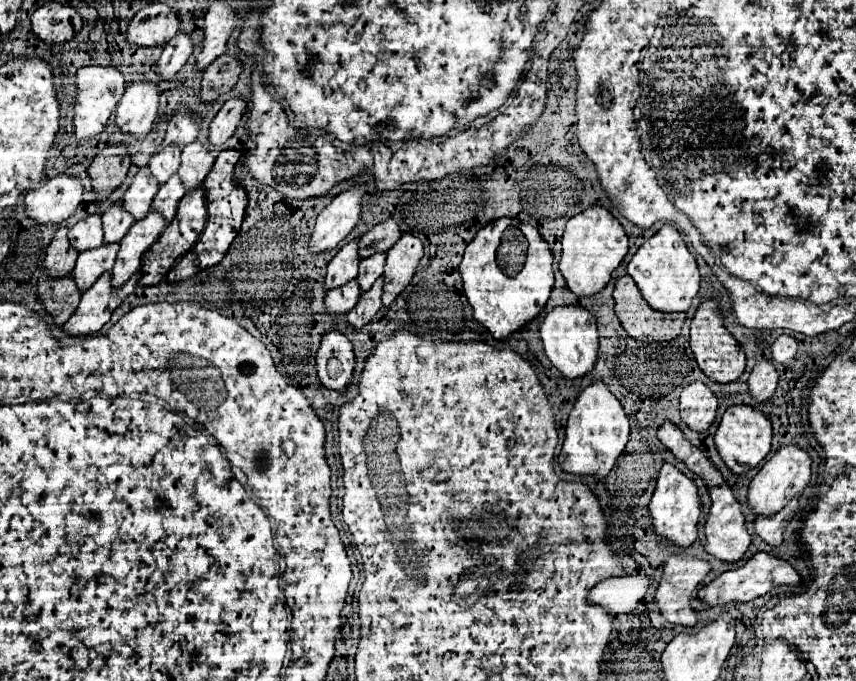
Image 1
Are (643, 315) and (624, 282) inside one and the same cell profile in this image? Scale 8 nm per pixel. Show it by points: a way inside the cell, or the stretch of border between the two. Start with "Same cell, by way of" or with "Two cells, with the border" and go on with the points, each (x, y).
Same cell, by way of (633, 297)

